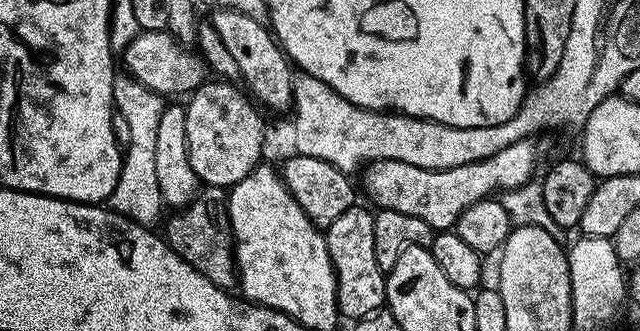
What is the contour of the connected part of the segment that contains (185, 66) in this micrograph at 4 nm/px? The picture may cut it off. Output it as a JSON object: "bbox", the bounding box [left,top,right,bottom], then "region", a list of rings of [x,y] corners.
{"bbox":[121,31,208,98],"region":[[[139,31],[121,56],[127,70],[130,71],[127,72],[129,79],[142,84],[149,92],[157,92],[163,98],[182,98],[178,96],[193,94],[208,79],[206,62],[201,55],[167,31]]]}

